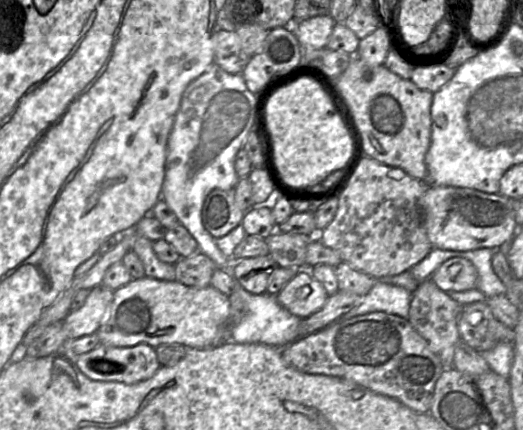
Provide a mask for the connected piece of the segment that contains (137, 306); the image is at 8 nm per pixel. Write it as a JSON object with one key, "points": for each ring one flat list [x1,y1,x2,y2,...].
{"points":[[144,276,114,290,111,306,96,333,100,344,113,347,145,343,156,349,163,344,177,343,199,349,231,339,229,316,229,296,212,285,190,287,176,280,162,281]]}

